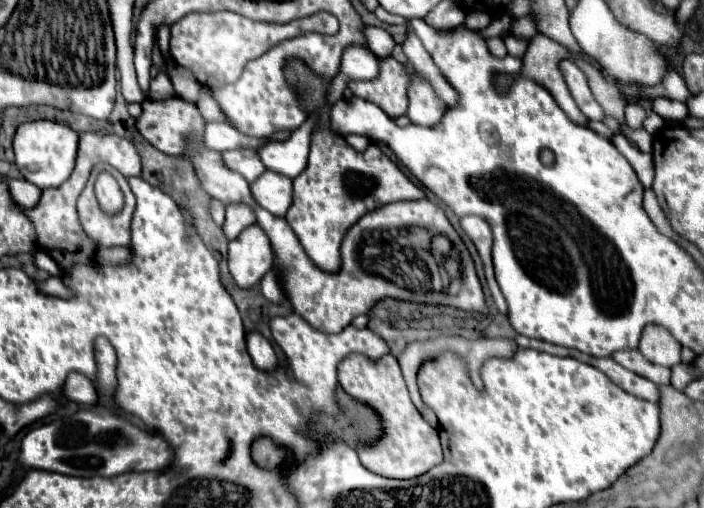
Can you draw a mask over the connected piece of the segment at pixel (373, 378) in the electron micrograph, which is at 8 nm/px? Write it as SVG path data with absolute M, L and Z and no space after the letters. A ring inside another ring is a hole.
M352 354L346 356L338 366L340 386L354 398L368 402L384 420L384 438L374 446L358 448L360 462L374 474L386 478L416 478L426 474L432 466L442 462L442 446L438 430L432 428L418 408L410 400L410 392L400 372L400 364L392 354L382 356L380 360L368 360L366 356Z

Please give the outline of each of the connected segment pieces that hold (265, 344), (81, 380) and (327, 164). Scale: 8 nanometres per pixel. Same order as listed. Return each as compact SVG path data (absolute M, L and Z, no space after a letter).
M248 332L246 342L248 342L248 352L258 368L274 370L278 366L278 358L272 344L264 336L260 336L260 332Z
M70 374L66 382L66 390L68 390L66 394L72 396L70 400L78 404L94 404L98 398L92 382L82 374Z
M293 59L284 68L289 85L297 90L308 116L318 112L318 122L310 134L310 158L306 170L292 180L292 204L286 212L286 222L298 236L306 254L322 270L340 268L340 242L344 232L366 212L396 200L418 200L424 192L414 186L404 172L376 146L370 144L364 152L350 148L344 136L332 132L326 90L332 84L328 78L316 76L301 60Z

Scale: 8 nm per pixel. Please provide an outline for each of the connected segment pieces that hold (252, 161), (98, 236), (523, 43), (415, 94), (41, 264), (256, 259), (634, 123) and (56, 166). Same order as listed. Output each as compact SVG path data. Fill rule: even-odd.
M252 148L226 150L226 152L222 152L222 160L228 168L232 168L234 172L240 172L240 176L244 176L246 182L250 182L250 184L266 170L264 164L260 162L260 158L256 156L256 150L252 150Z
M98 164L92 170L92 174L86 182L86 188L82 190L82 194L78 198L78 212L80 212L80 222L82 222L84 230L96 242L98 248L130 244L130 222L132 222L132 214L136 207L135 201L128 180L120 172L114 170L110 164ZM104 170L116 178L124 196L124 208L116 216L102 214L98 200L94 196L94 182L96 182L98 174Z
M508 34L504 38L504 42L506 42L506 48L508 48L510 56L524 56L524 52L528 48L528 40L520 38L520 36L514 36L514 34Z
M410 68L410 74L412 74L412 84L408 86L410 106L408 106L406 116L410 118L412 124L434 126L442 118L446 104L440 102L440 98L432 92L428 82L422 80L412 68Z
M37 251L33 254L33 260L38 268L48 272L50 276L59 276L61 274L59 265L47 252Z
M256 224L244 228L236 240L230 242L228 266L240 288L254 288L262 276L272 268L272 248L264 230Z
M628 104L626 106L626 112L624 112L624 120L626 120L626 126L630 130L638 130L638 128L644 128L644 120L646 120L646 110L638 104Z
M36 120L20 124L14 134L14 154L16 154L16 166L22 172L22 176L36 184L40 190L44 188L56 188L74 170L76 162L76 150L78 150L78 132L72 128L50 122L50 120Z

